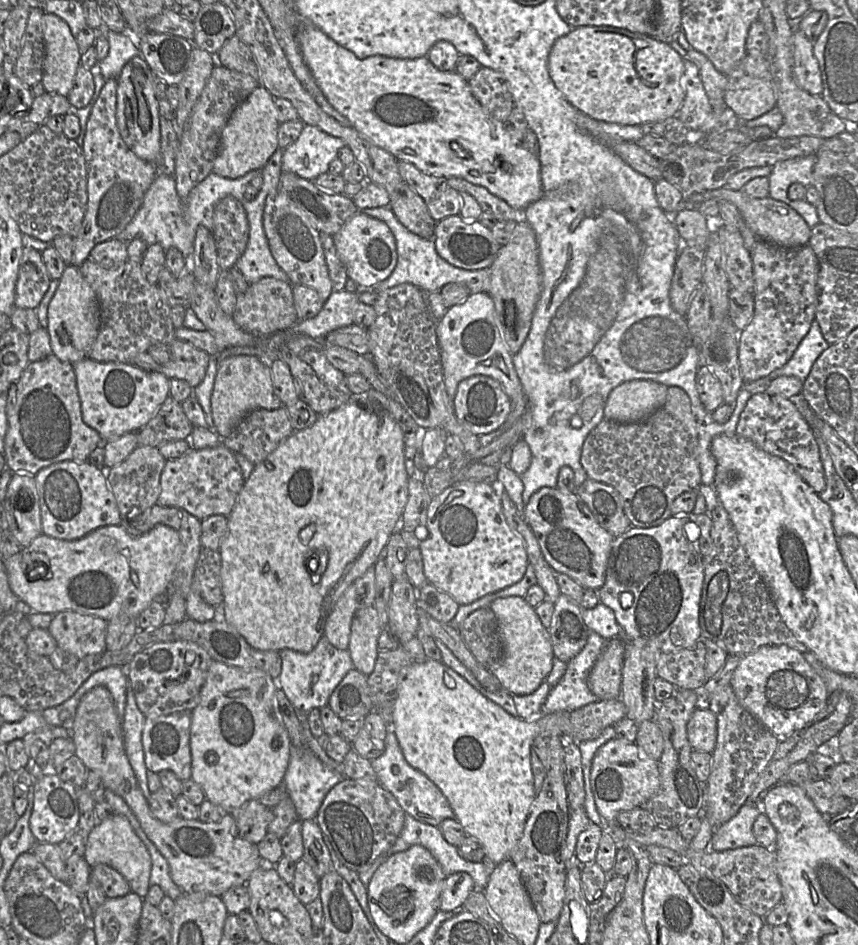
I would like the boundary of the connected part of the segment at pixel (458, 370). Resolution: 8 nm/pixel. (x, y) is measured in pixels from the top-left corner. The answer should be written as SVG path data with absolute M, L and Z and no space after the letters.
M473 293L462 303L450 307L444 317L437 321L436 333L441 354L444 383L448 396L454 401L459 383L475 375L489 376L497 380L510 399L524 393L522 384L513 365L510 353L502 333L502 325L495 309L492 297L488 293Z

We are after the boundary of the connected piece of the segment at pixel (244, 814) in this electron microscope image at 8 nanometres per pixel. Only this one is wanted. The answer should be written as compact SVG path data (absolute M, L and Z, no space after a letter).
M257 799L249 800L231 813L239 837L257 845L268 833L267 827L273 819L272 808Z

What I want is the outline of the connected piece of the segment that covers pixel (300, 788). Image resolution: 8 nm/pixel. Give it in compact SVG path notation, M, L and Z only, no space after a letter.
M291 745L290 761L284 775L283 786L292 799L298 820L316 820L316 815L327 793L345 778L341 772L334 771L322 763L309 747Z

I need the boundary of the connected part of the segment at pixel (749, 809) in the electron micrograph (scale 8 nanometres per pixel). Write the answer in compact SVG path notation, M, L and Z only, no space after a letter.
M747 801L733 818L714 831L710 849L725 851L758 845L752 828L760 814L762 807Z

